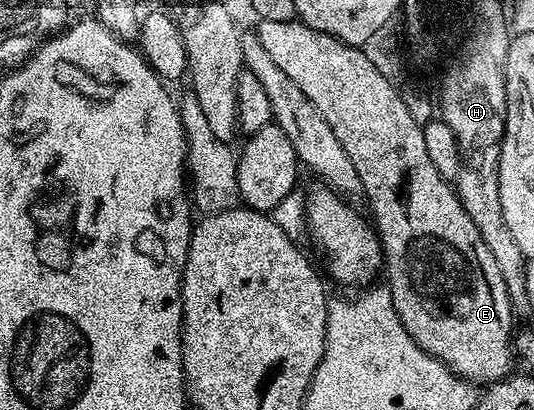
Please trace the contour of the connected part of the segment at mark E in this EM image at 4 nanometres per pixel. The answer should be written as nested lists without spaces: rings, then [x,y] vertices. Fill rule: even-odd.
[[[261,19],[255,25],[257,27],[254,28],[254,34],[261,42],[262,48],[270,53],[270,58],[275,65],[278,65],[287,76],[292,77],[295,84],[306,93],[306,97],[313,102],[314,108],[325,118],[327,125],[330,125],[330,129],[334,131],[334,136],[337,137],[342,149],[345,150],[346,157],[354,165],[354,170],[360,178],[360,191],[362,195],[368,198],[368,203],[372,206],[373,216],[371,215],[371,218],[374,220],[376,234],[380,236],[386,275],[388,271],[386,286],[390,289],[394,309],[398,313],[406,333],[422,350],[430,353],[430,357],[442,361],[442,365],[446,365],[453,373],[461,375],[469,383],[487,385],[508,378],[513,370],[512,359],[514,360],[514,330],[512,331],[514,312],[506,289],[506,281],[502,281],[502,269],[498,269],[498,261],[494,261],[494,253],[490,253],[486,241],[482,241],[482,233],[478,233],[478,225],[474,225],[474,221],[470,221],[470,213],[466,213],[466,209],[456,193],[455,186],[449,180],[444,179],[442,173],[438,173],[438,169],[434,169],[434,161],[430,161],[430,153],[426,153],[424,128],[418,121],[414,121],[413,117],[410,117],[410,112],[404,103],[403,94],[399,90],[396,92],[396,83],[379,72],[367,50],[352,47],[349,43],[344,43],[341,39],[322,33],[318,29],[310,29],[305,23]]]

